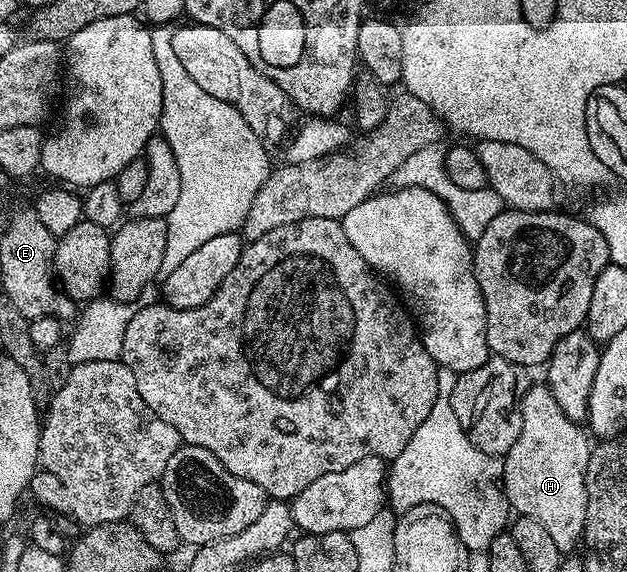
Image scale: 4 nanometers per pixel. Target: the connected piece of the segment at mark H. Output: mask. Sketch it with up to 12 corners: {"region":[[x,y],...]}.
{"region":[[548,383],[503,457],[510,509],[562,554],[585,534],[590,433]]}

